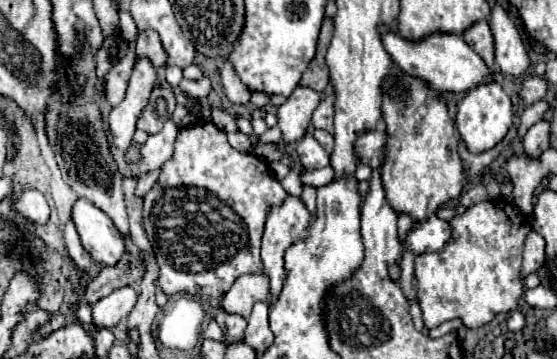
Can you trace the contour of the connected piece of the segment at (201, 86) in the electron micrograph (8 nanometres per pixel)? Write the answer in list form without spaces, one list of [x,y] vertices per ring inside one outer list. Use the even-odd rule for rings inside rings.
[[[202,78],[200,82],[190,82],[190,80],[182,80],[180,82],[180,90],[190,98],[190,96],[208,96],[212,86],[208,78]]]

